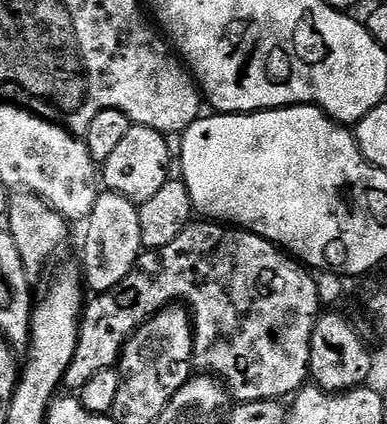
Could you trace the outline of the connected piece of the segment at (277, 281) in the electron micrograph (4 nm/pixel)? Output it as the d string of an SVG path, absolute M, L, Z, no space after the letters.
M193 220L162 248L141 253L126 280L101 294L93 293L87 299L80 316L78 344L72 363L66 368L63 385L72 389L69 391L78 392L90 376L113 369L125 339L136 327L173 304L190 307L190 322L194 327L191 365L200 369L197 371L219 379L236 402L284 400L309 381L310 332L322 306L313 275L273 242L251 234L249 230L211 220Z

